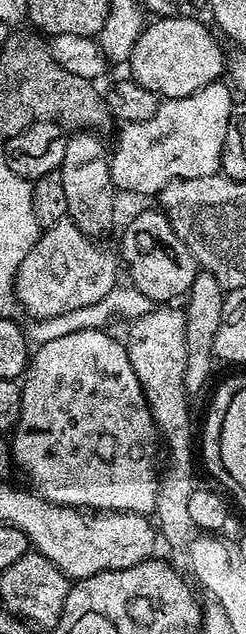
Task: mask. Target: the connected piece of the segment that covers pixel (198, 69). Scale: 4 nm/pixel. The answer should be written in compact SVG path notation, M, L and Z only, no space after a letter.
M163 16L146 23L130 53L127 67L139 86L174 100L195 94L205 84L222 79L227 60L212 34L192 16Z

